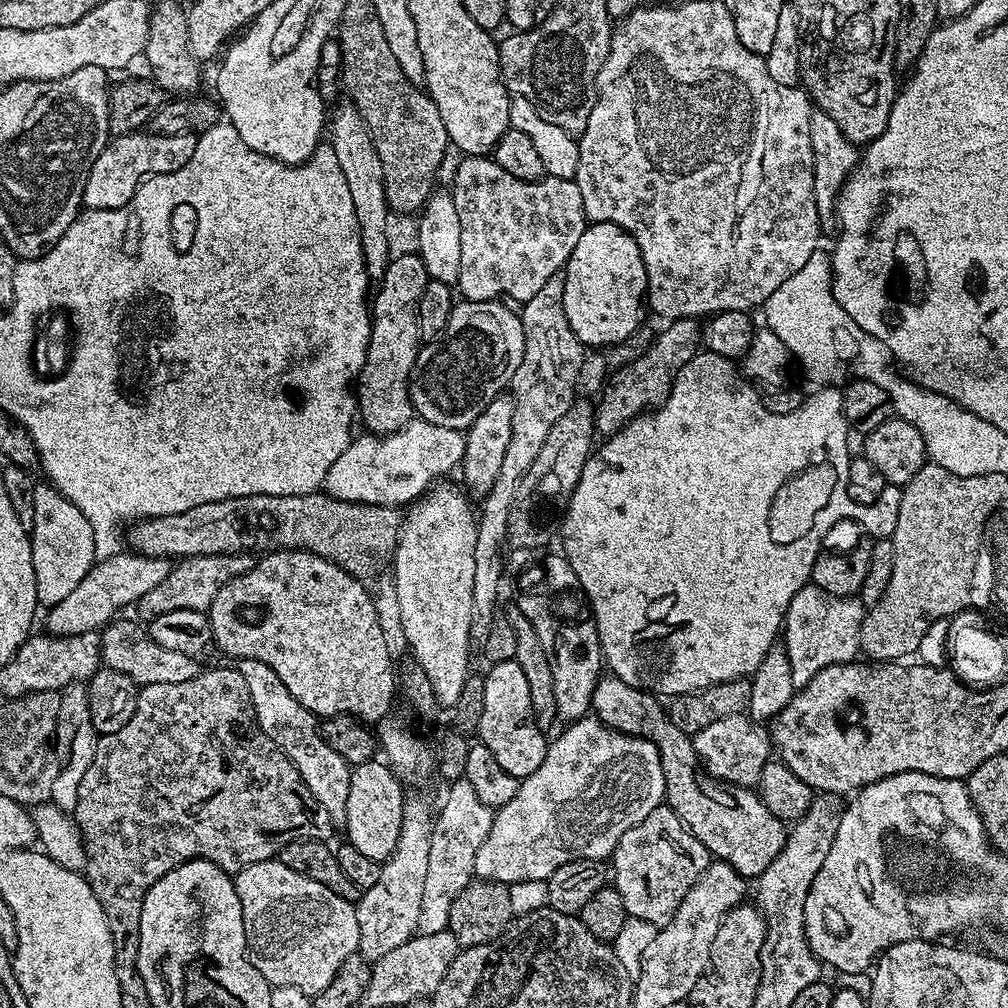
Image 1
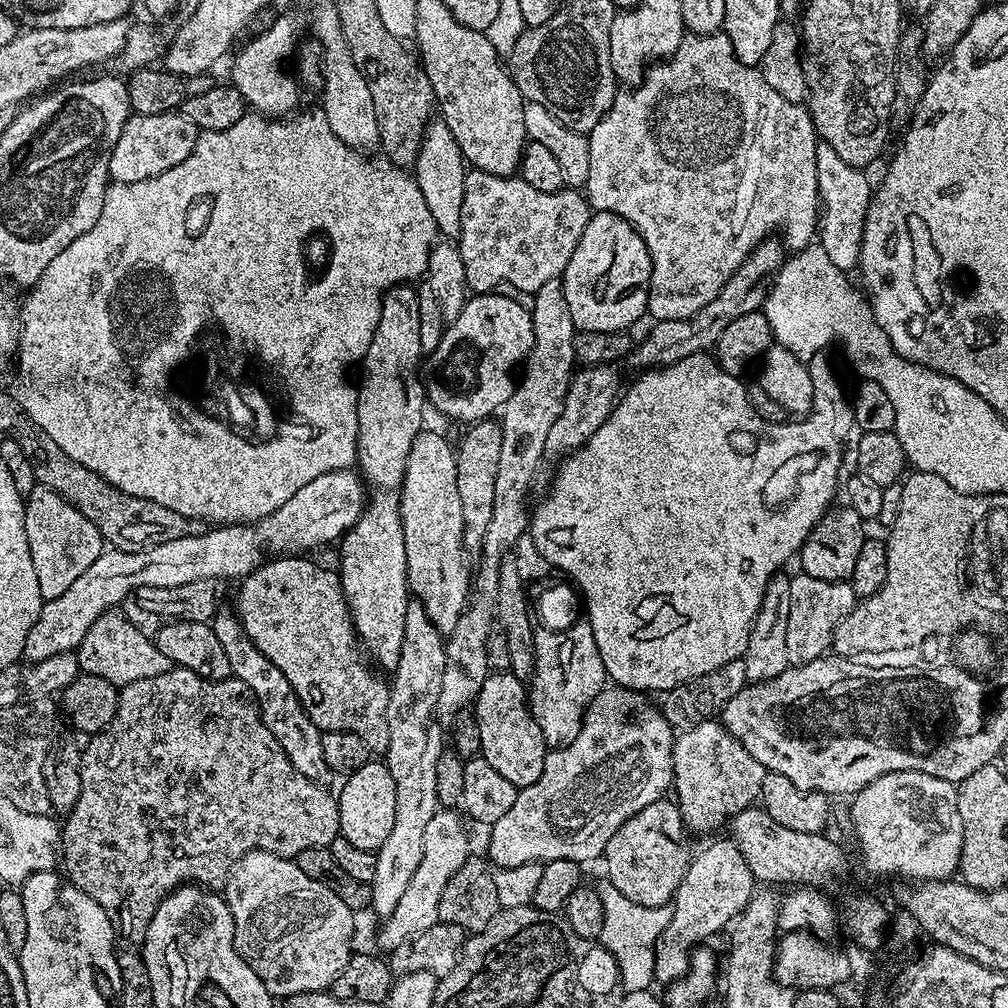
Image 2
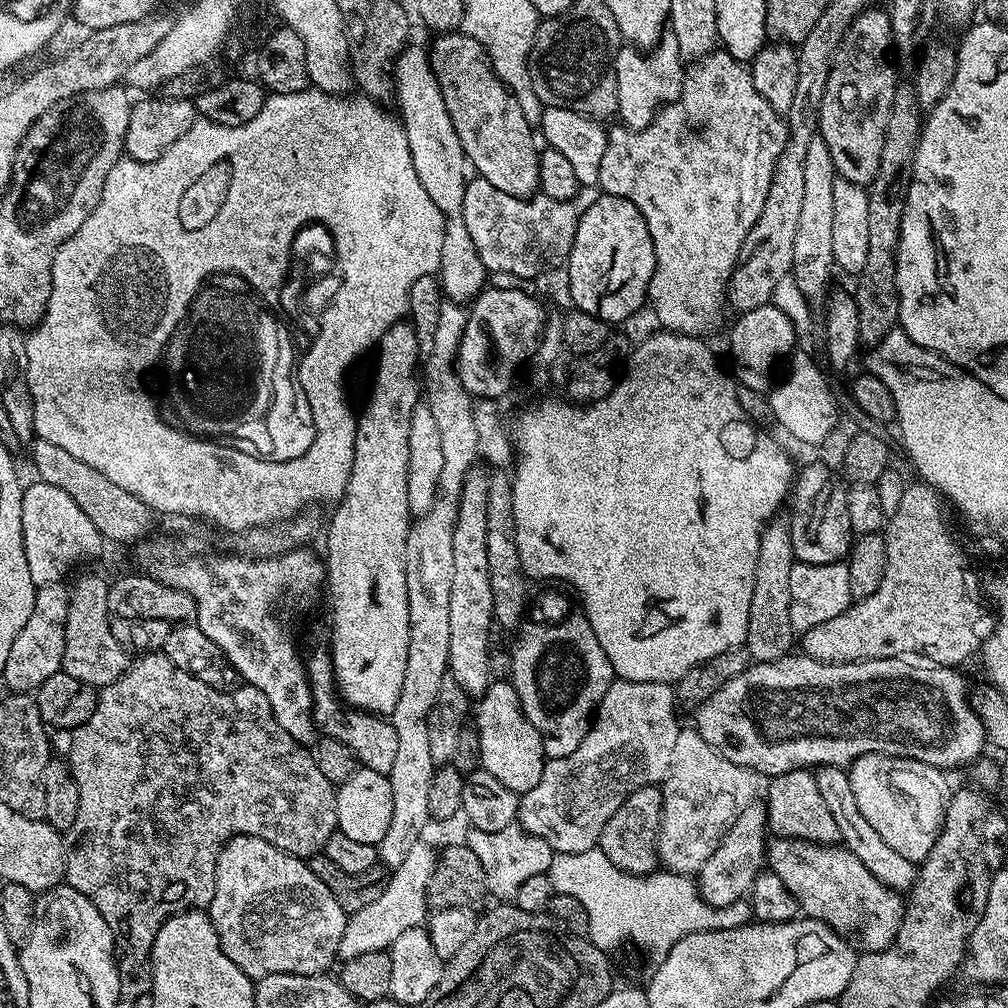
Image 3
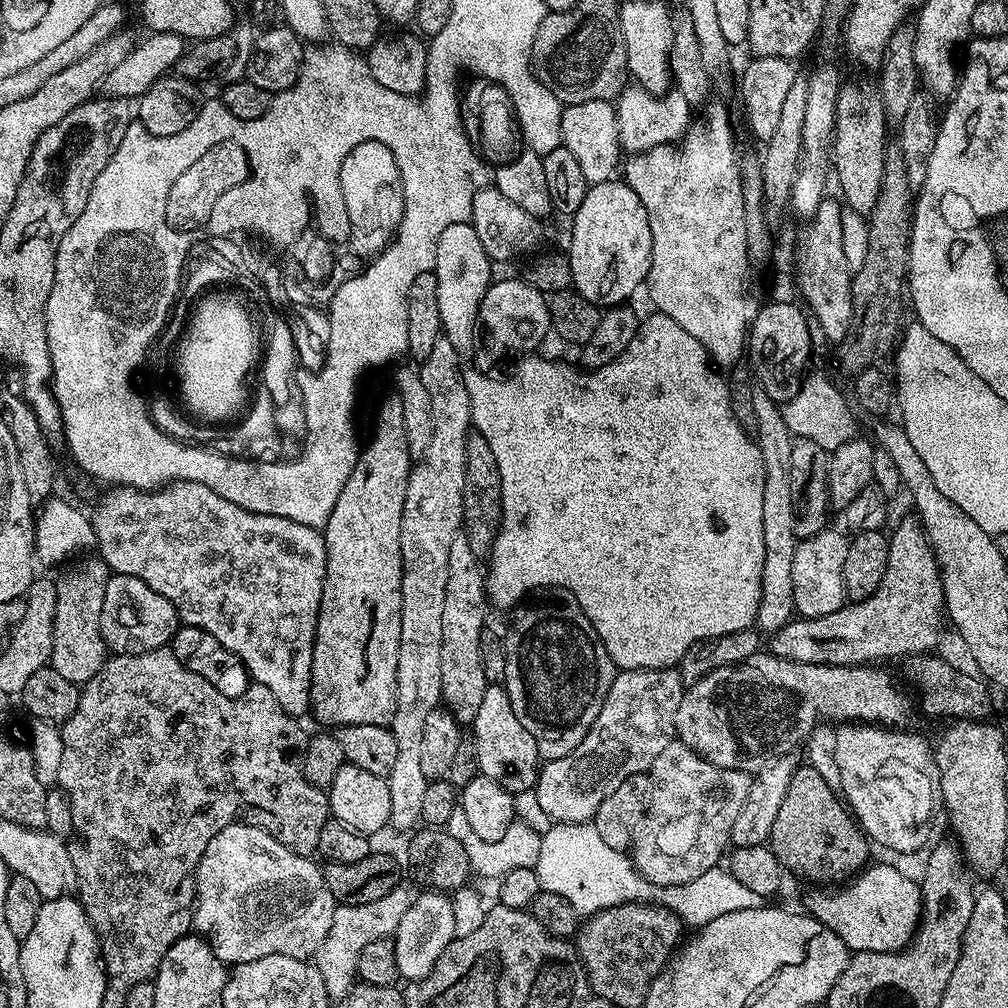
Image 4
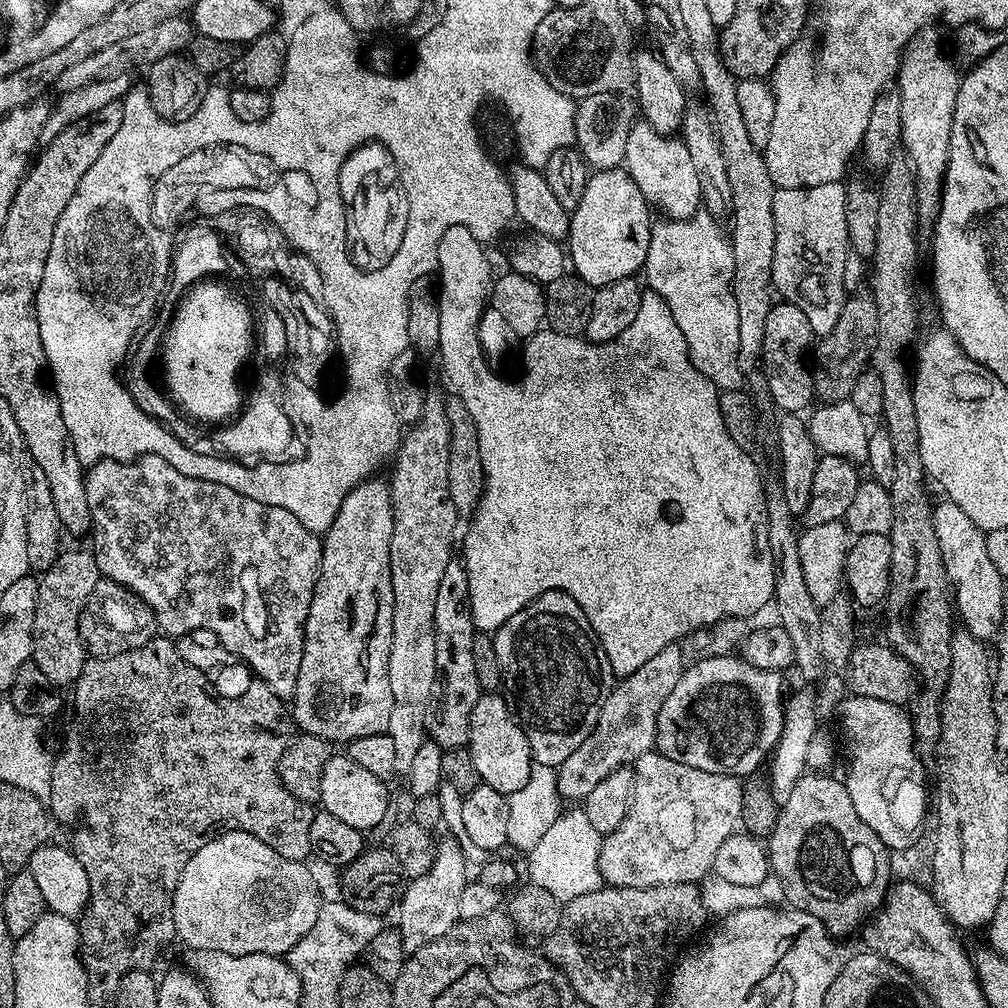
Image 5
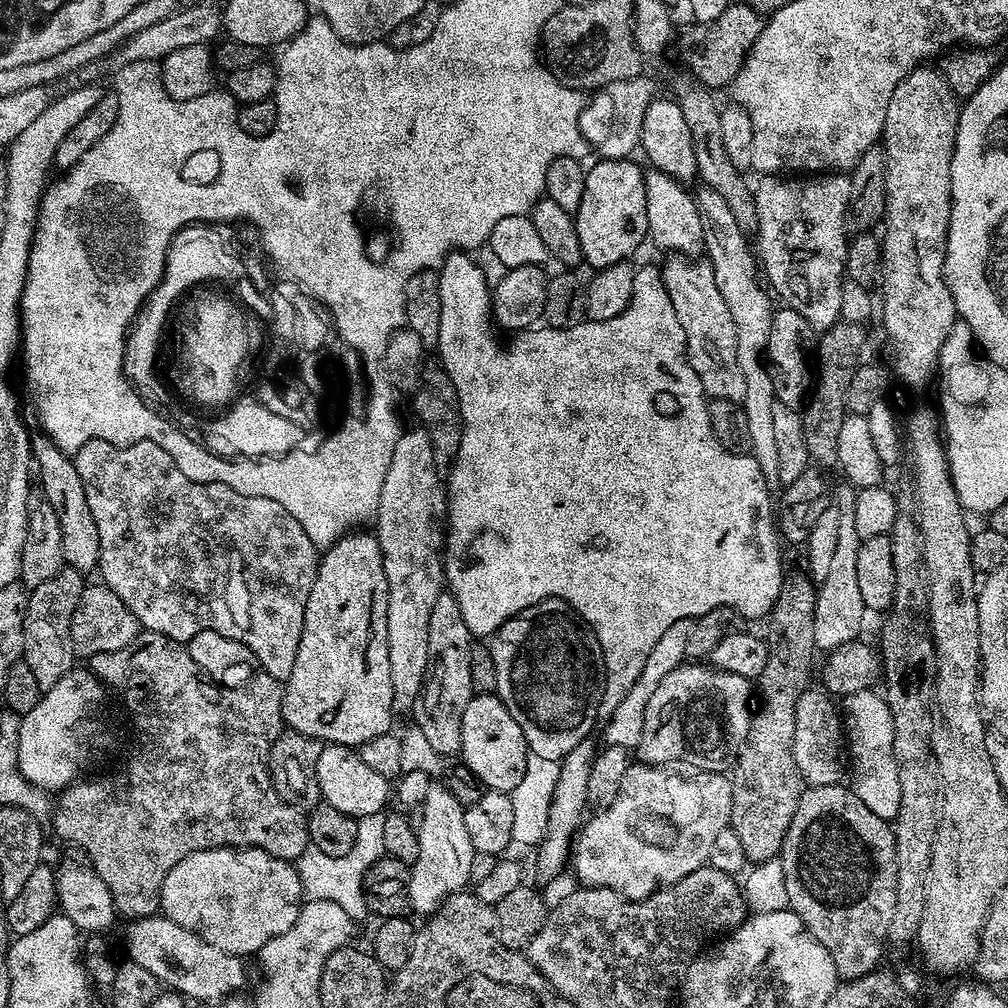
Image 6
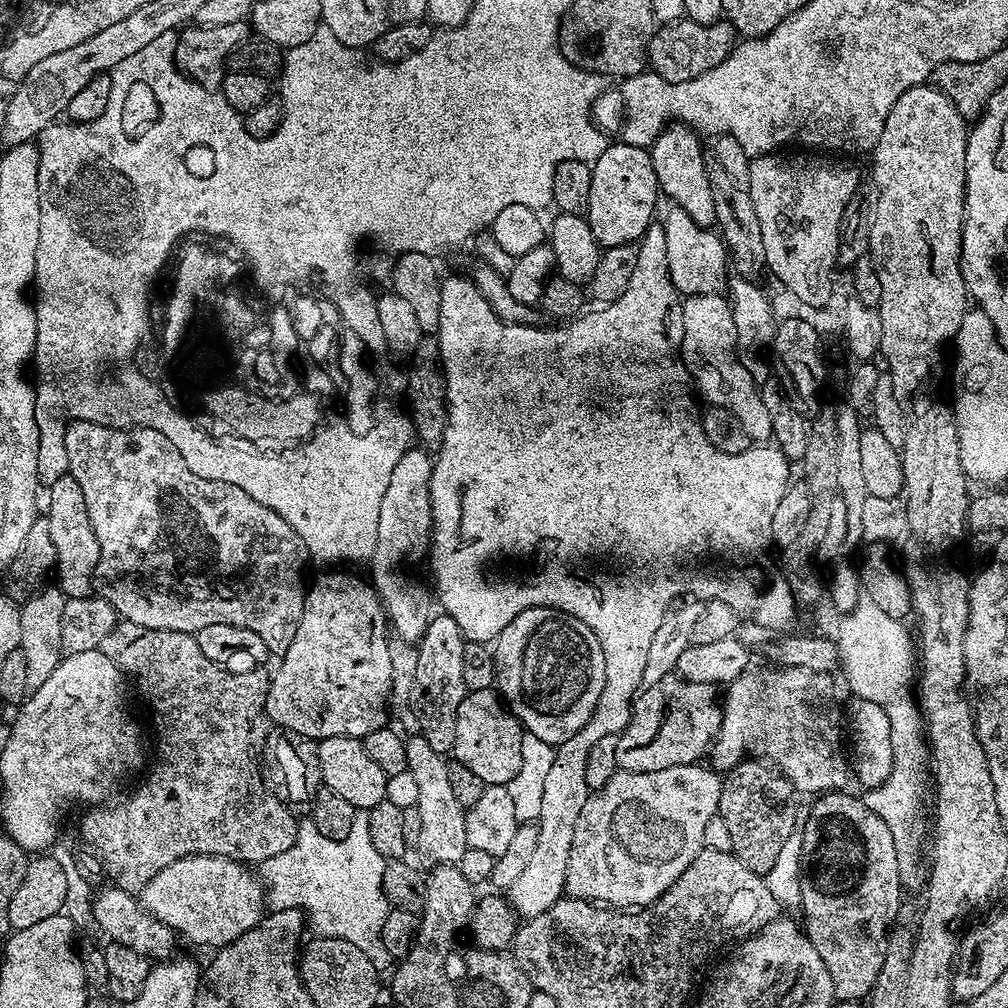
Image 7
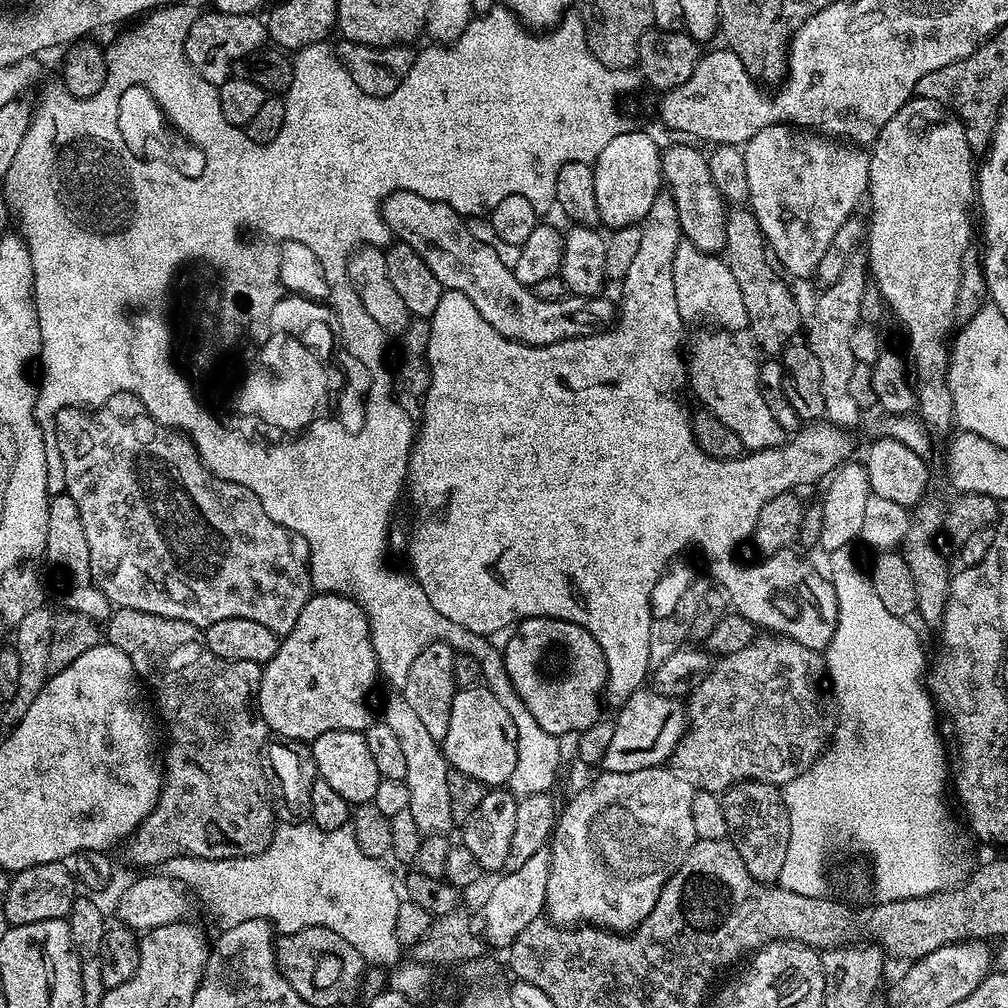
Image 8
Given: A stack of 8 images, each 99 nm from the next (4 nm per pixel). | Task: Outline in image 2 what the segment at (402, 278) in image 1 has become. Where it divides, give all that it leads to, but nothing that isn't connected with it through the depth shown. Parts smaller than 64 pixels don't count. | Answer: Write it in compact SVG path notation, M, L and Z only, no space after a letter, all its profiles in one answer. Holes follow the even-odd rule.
M405 282L388 289L384 294L382 302L382 314L378 318L378 330L374 330L374 336L370 341L369 349L366 350L362 361L364 367L364 377L358 383L356 393L356 405L358 406L358 438L356 439L356 464L358 471L366 485L366 503L364 512L360 515L352 527L344 533L339 541L340 548L340 568L338 575L340 585L344 591L344 596L348 600L348 609L352 615L352 624L356 628L357 637L362 645L363 651L367 653L373 661L377 660L382 667L387 670L395 670L398 666L398 654L402 654L402 634L406 630L406 610L410 603L410 593L408 591L408 571L406 570L406 546L404 545L404 535L402 534L402 518L400 517L400 488L404 485L404 471L406 470L406 458L410 452L410 446L414 442L416 435L425 427L424 408L426 409L426 393L421 373L416 373L416 367L422 364L422 342L418 342L418 294L416 288L411 283Z

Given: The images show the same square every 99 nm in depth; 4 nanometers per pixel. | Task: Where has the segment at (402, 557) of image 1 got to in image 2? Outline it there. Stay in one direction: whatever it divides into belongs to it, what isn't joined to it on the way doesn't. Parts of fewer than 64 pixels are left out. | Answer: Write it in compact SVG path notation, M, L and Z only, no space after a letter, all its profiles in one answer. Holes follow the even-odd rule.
M428 431L416 435L406 458L404 485L400 488L400 517L406 546L408 591L424 607L436 629L449 634L458 626L458 618L470 601L469 557L464 547L456 454L442 433Z

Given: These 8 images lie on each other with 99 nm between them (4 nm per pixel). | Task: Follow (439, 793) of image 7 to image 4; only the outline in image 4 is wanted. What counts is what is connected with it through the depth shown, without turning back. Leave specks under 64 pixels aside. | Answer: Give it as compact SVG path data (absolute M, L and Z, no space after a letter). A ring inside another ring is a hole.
M424 890L424 893L413 899L412 904L402 914L394 933L394 958L398 958L400 980L419 982L434 970L438 958L457 937L454 930L454 910L451 899L445 893L435 890Z

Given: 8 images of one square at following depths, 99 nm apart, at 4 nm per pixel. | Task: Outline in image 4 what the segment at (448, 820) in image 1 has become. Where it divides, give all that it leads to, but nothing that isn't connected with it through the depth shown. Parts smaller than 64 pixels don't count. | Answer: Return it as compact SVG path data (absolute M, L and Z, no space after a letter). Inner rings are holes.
M397 886L386 894L386 898L378 898L378 902L365 904L342 904L334 910L334 922L330 922L330 934L322 942L319 952L314 957L316 969L322 974L322 982L326 982L326 990L333 998L343 998L352 991L357 979L356 967L358 954L370 946L378 938L389 938L395 933L398 922L402 922L402 914L412 904L413 897L408 896L404 886Z

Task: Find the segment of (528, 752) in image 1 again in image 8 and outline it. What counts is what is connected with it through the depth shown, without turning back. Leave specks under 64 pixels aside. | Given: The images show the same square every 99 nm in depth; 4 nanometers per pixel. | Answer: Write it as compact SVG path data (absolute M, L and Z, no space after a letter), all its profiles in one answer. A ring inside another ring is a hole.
M487 686L461 688L450 706L450 726L446 730L442 747L449 765L462 774L470 774L470 778L485 786L504 786L507 785L510 774L514 774L514 762L518 762L518 730L514 730L514 718L510 718L510 713Z

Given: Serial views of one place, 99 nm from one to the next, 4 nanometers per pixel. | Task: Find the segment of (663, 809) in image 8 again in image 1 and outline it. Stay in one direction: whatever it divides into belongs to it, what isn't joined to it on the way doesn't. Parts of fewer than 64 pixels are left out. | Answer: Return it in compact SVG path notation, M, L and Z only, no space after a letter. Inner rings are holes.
M745 714L721 718L719 722L695 733L692 736L692 745L703 771L716 780L722 780L725 784L737 784L740 788L759 785L762 770L770 759L770 736L765 729L763 732L760 728L763 727Z

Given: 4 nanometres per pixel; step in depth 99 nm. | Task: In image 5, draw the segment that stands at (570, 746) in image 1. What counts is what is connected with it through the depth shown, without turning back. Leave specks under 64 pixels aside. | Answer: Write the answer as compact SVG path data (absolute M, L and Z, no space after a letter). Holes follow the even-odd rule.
M679 643L671 644L666 646L666 650L658 650L650 662L638 666L634 674L623 677L613 687L586 742L582 742L582 746L578 746L578 750L574 750L574 754L570 754L570 758L556 768L558 790L565 801L583 802L590 790L594 790L594 786L606 778L606 774L614 774L614 770L635 765L642 754L653 751L658 710L662 710L662 702L666 702L670 690L678 686L678 678L682 678L685 667L686 661Z

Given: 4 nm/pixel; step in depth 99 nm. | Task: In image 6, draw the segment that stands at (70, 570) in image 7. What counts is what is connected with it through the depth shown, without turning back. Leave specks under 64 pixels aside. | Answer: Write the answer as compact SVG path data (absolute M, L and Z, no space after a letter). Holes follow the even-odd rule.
M33 435L31 442L38 468L40 464L41 486L39 487L50 502L50 506L54 506L54 514L58 516L65 565L76 569L81 574L88 574L91 568L93 571L99 565L100 539L98 538L98 524L94 522L94 514L90 514L90 506L86 502L86 490L82 486L82 478L78 478L75 459L58 447L47 435Z

